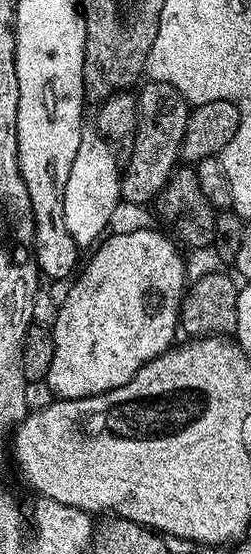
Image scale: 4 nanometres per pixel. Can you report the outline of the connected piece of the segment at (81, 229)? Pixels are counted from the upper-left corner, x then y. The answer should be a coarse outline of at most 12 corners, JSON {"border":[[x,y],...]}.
{"border":[[82,138],[61,195],[67,229],[92,248],[123,199],[110,140]]}

